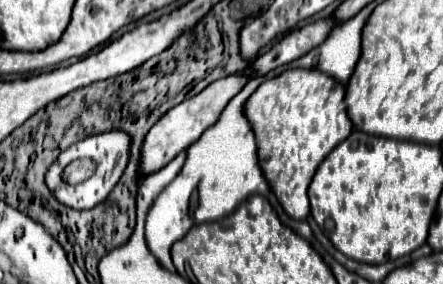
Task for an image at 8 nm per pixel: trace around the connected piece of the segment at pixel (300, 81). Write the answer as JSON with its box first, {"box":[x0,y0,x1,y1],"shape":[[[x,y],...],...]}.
{"box":[246,68,352,220],"shape":[[[296,68],[264,80],[246,102],[246,116],[258,142],[260,168],[282,208],[296,220],[310,214],[308,186],[318,164],[352,132],[344,92],[344,86],[330,76]]]}

